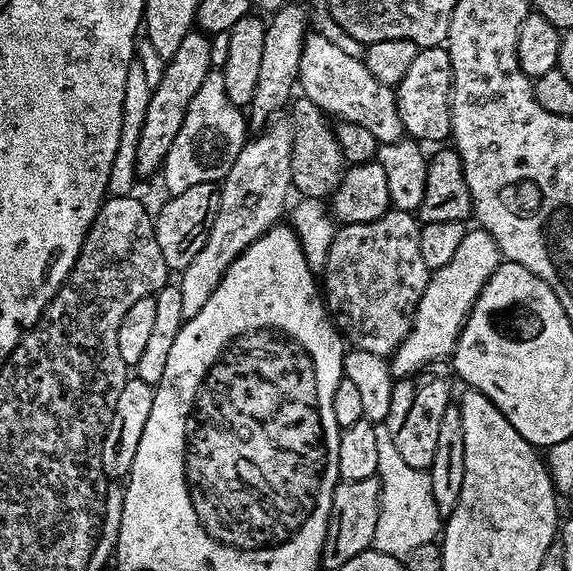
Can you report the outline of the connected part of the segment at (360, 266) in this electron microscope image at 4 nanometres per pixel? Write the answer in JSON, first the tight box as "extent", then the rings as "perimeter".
{"extent":[323,210,431,358],"perimeter":[[[396,210],[385,212],[371,222],[341,224],[334,231],[331,250],[323,269],[323,299],[332,313],[333,323],[354,349],[389,358],[409,337],[413,329],[413,313],[427,290],[431,275],[427,262],[423,262],[423,253],[419,250],[420,233],[421,224],[414,213]]]}

